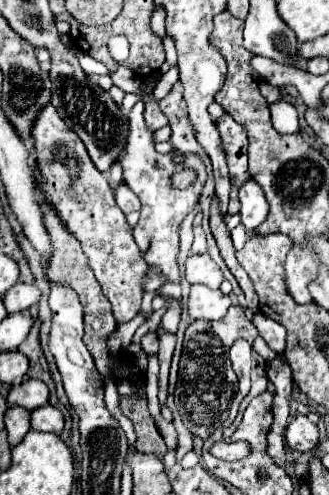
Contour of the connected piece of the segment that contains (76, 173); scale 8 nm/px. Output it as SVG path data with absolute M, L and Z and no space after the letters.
M45 104L31 128L31 142L37 156L37 168L41 174L39 198L57 210L63 226L73 234L103 288L103 294L113 304L113 316L117 322L129 322L139 314L143 298L143 282L149 274L147 264L137 252L133 230L125 220L125 214L115 204L115 196L107 184L107 178L93 168L81 138L57 116L53 104Z

